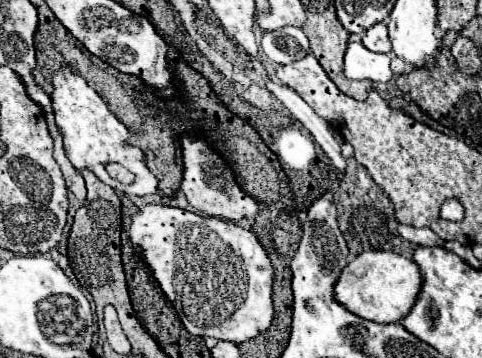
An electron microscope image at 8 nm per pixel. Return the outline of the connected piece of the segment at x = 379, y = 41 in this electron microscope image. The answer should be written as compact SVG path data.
M378 23L374 27L370 27L364 37L362 37L362 45L370 51L376 53L390 53L390 39L388 39L388 31L386 31L386 23Z

